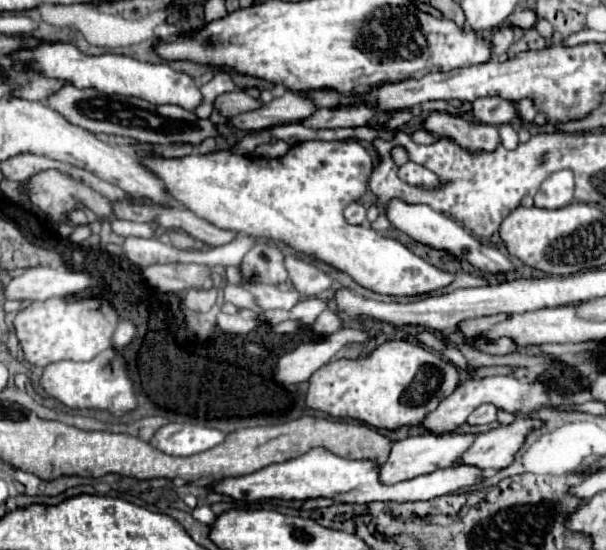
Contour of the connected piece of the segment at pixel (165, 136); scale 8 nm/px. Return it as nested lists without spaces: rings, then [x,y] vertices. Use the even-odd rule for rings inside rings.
[[[61,86],[53,98],[47,98],[49,106],[65,116],[75,126],[81,126],[89,132],[105,132],[115,136],[127,136],[137,142],[147,144],[171,144],[171,142],[187,142],[187,144],[201,144],[205,138],[215,134],[215,124],[209,120],[201,120],[195,112],[185,110],[173,104],[151,104],[143,98],[119,96],[119,94],[101,94],[97,90],[79,90],[75,86]]]

